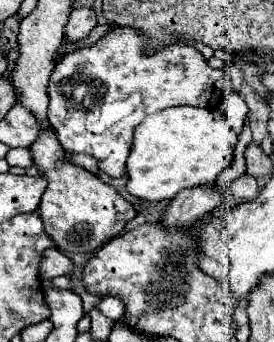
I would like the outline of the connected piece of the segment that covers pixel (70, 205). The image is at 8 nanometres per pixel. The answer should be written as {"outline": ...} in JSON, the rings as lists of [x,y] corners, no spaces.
{"outline":[[[42,128],[38,138],[28,146],[32,152],[34,166],[48,180],[46,192],[38,206],[40,218],[48,236],[64,252],[90,252],[102,248],[110,238],[118,236],[124,226],[136,216],[136,210],[126,202],[114,186],[104,184],[96,174],[84,170],[78,164],[68,162],[54,130]]]}

